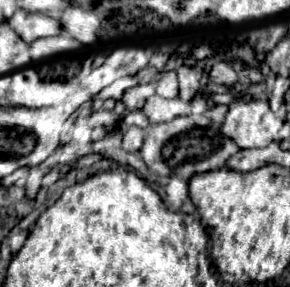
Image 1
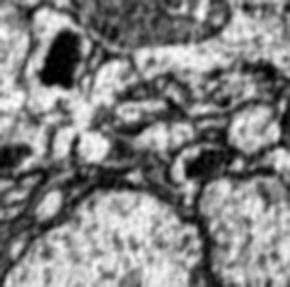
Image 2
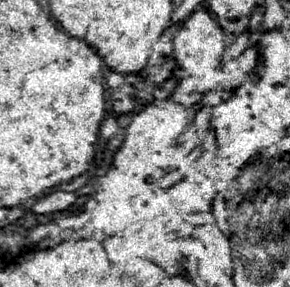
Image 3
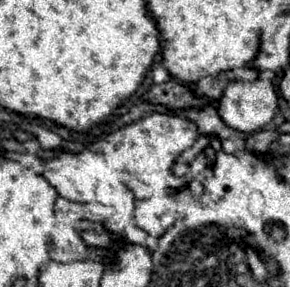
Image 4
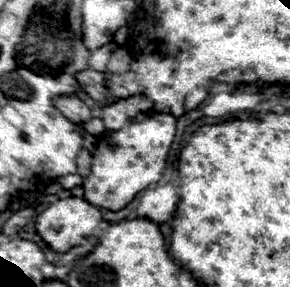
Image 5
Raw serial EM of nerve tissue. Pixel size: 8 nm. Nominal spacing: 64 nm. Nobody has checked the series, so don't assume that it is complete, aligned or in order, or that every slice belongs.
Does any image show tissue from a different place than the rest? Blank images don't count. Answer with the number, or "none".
none

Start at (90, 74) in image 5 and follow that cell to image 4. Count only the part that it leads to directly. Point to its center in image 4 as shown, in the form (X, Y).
(155, 214)

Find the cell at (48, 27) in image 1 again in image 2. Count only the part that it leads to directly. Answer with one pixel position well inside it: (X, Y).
(29, 0)

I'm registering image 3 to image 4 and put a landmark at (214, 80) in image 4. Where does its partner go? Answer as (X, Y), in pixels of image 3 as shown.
(161, 48)

